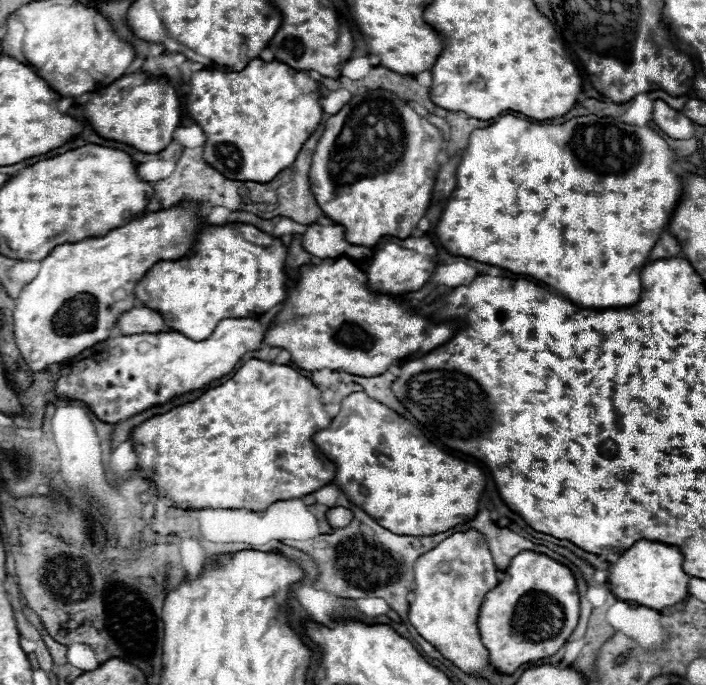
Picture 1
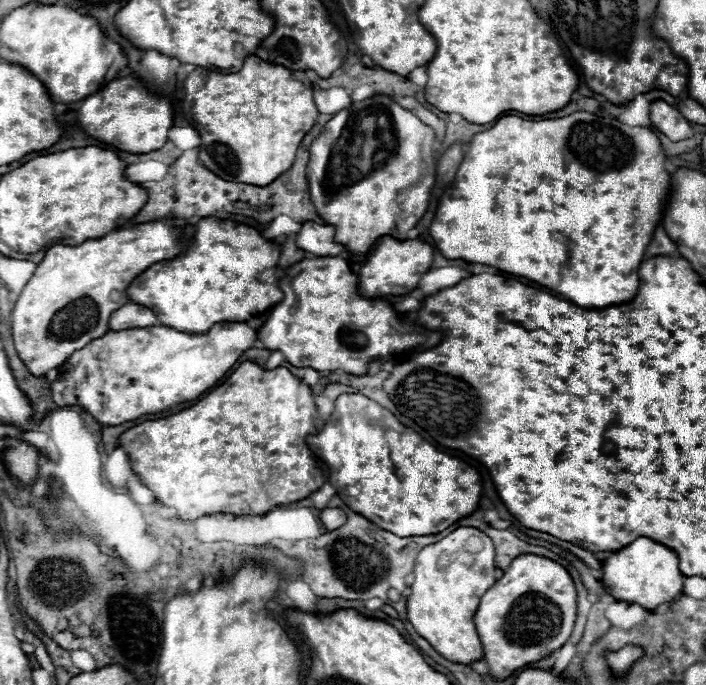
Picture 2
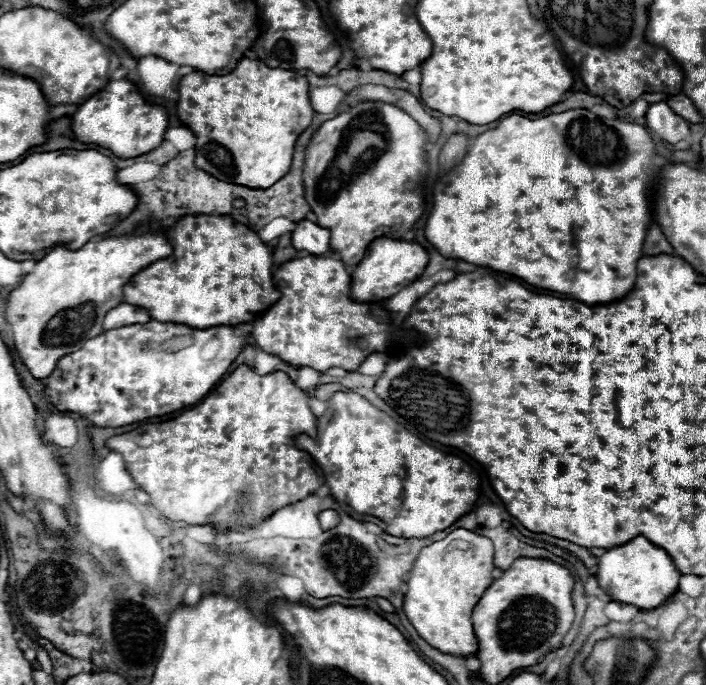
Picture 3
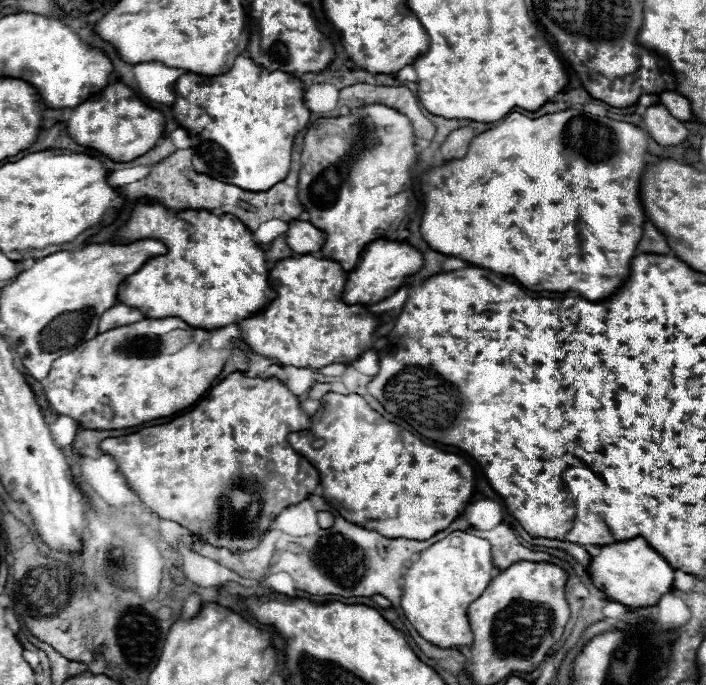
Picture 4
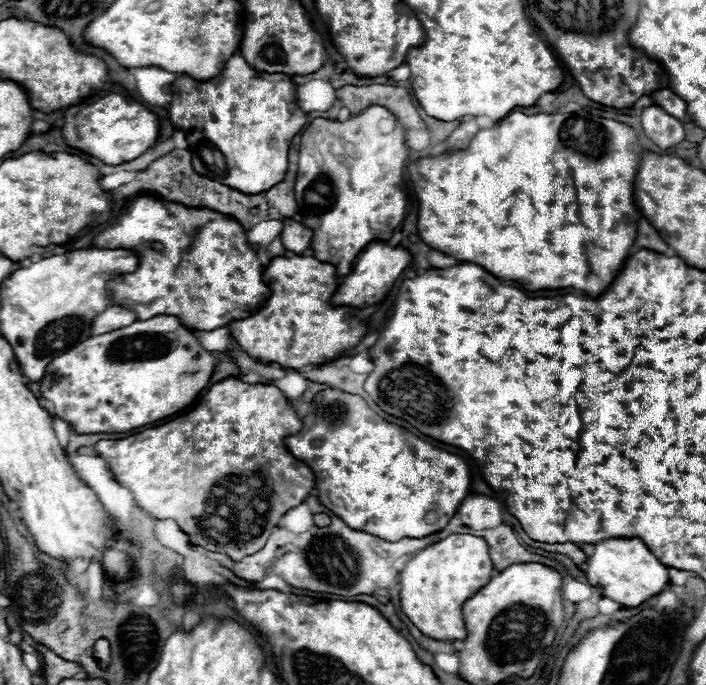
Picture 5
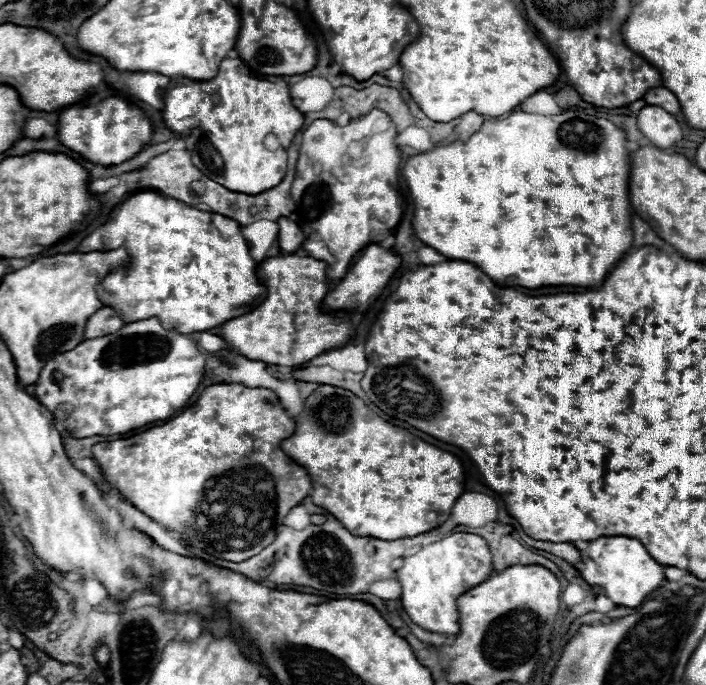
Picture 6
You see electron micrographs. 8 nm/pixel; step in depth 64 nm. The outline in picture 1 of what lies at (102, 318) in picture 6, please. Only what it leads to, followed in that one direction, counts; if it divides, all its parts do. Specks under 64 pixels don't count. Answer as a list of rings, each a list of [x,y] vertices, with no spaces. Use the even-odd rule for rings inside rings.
[[[134,306],[128,312],[120,314],[116,322],[116,330],[122,334],[140,334],[140,332],[160,332],[160,330],[170,330],[164,322],[164,318],[146,308],[146,306]]]

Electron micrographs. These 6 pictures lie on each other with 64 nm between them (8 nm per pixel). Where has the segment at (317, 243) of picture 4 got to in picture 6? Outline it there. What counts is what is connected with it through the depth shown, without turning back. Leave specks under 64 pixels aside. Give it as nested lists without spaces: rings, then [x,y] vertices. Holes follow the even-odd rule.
[[[286,216],[278,218],[276,224],[278,224],[278,238],[276,238],[278,246],[284,252],[296,252],[302,246],[302,242],[304,242],[304,234],[302,234],[300,226],[296,222],[288,220]]]

